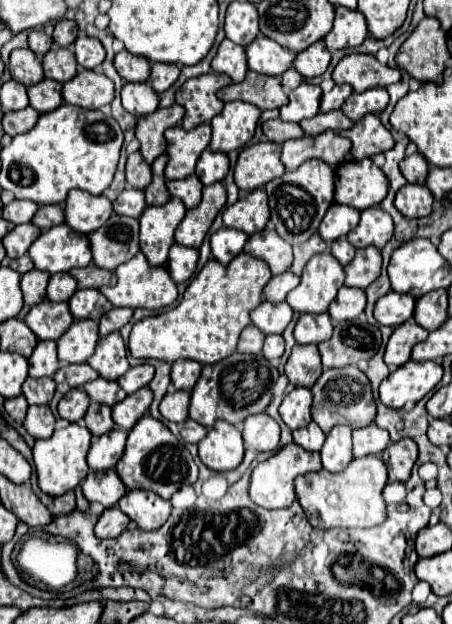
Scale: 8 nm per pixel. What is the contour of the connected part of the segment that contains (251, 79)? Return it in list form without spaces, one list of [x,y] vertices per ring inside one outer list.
[[[249,71],[241,83],[233,83],[219,91],[221,101],[247,101],[261,111],[265,109],[281,109],[287,105],[287,95],[281,89],[279,79]]]

